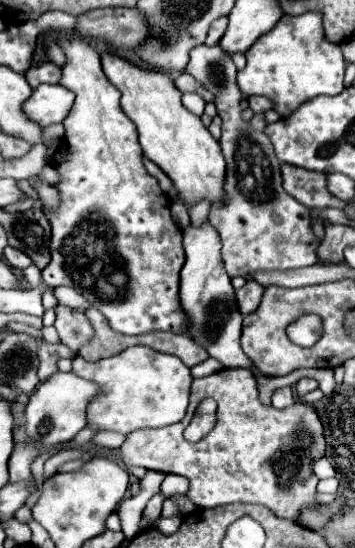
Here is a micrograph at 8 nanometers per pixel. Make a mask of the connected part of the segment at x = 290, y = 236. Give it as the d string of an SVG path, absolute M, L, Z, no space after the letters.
M200 45L190 51L190 63L186 65L186 71L204 83L208 91L214 93L214 103L218 109L218 115L222 117L222 153L226 157L226 179L224 179L224 203L212 205L210 209L210 223L214 229L220 233L222 239L222 259L226 265L226 273L230 277L244 277L252 279L252 273L260 269L300 269L316 263L316 249L320 241L314 237L310 229L310 209L292 199L284 189L282 189L282 179L280 179L280 161L274 155L274 147L270 139L264 133L256 133L250 129L248 121L242 119L240 111L240 89L236 85L236 67L232 63L230 55L224 55L218 45L208 47Z

